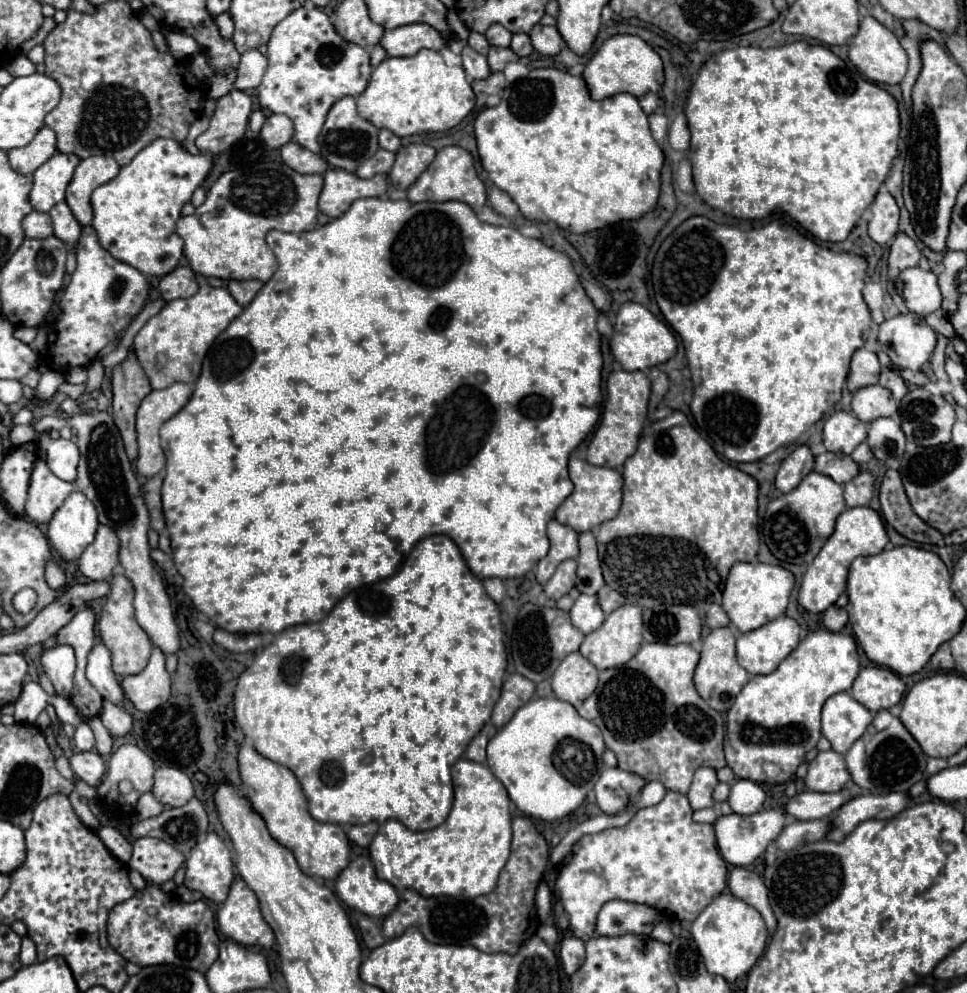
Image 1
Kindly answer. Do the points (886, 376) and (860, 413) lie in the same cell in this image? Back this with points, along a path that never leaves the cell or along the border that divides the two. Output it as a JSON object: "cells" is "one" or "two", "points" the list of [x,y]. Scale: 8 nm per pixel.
{"cells":"two","points":[[878,384],[881,385],[881,387],[886,387],[889,391],[891,391],[893,397],[899,403]]}

